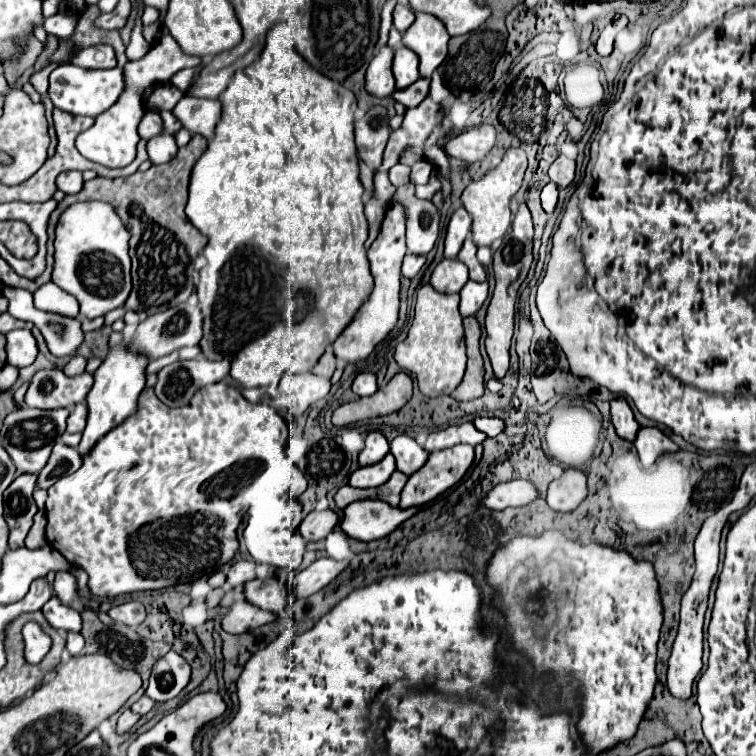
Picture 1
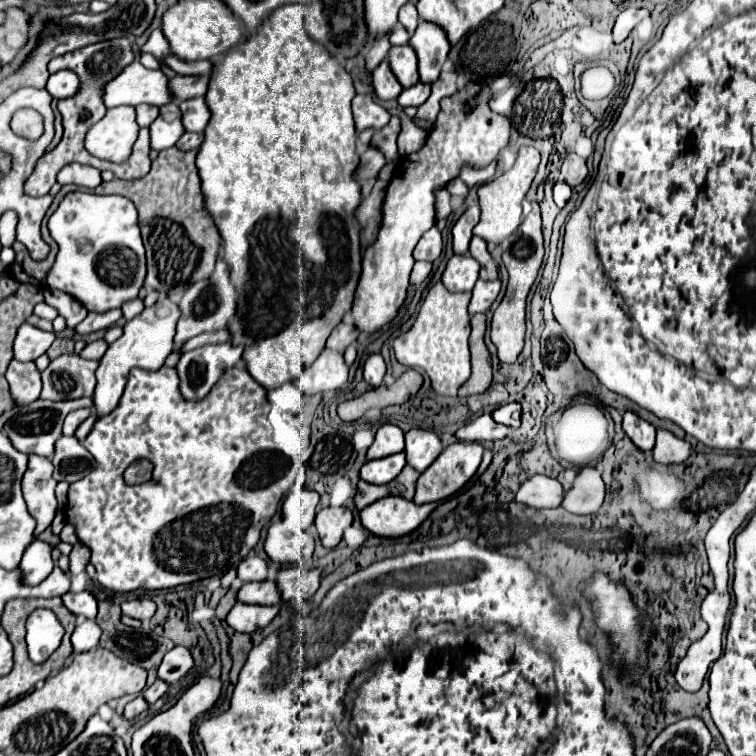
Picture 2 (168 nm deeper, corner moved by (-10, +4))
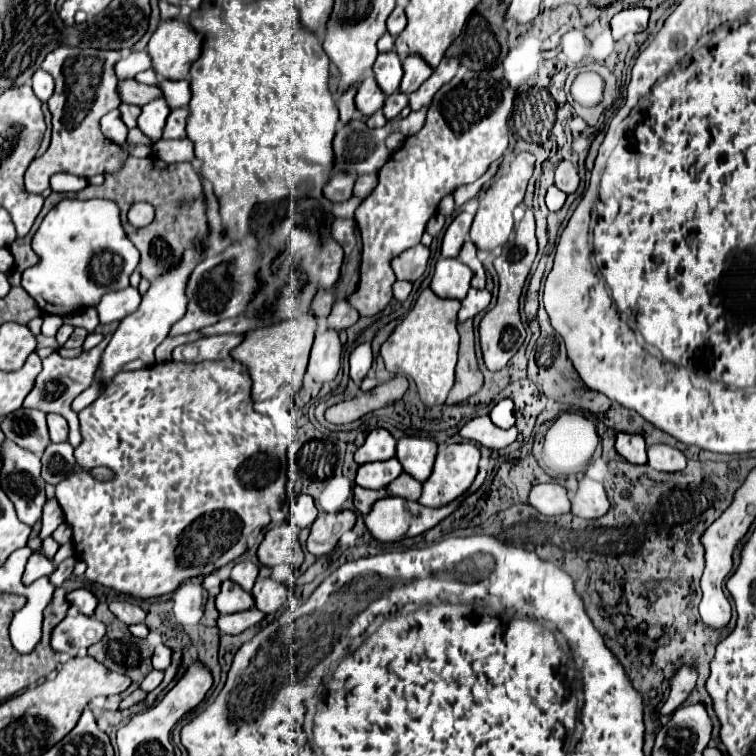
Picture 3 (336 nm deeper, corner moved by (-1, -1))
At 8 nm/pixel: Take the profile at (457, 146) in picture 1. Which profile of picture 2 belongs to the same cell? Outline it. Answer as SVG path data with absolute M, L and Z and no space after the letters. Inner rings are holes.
M468 82L454 96L448 96L448 98L440 100L440 116L436 118L432 130L428 132L428 138L426 138L424 146L418 152L402 156L398 160L394 176L392 176L392 180L386 188L384 204L382 204L382 226L378 230L376 242L370 248L366 248L366 252L364 252L362 276L360 276L356 294L354 294L352 318L354 318L354 324L362 332L374 332L374 330L382 328L386 322L390 322L398 314L400 306L404 304L406 290L408 290L408 276L410 276L412 266L414 266L412 250L418 244L418 240L422 238L422 234L436 224L434 194L438 190L442 190L448 184L448 180L458 178L458 174L464 166L484 168L498 156L498 152L502 148L508 146L512 122L510 122L510 118L492 112L488 102L490 102L490 90L484 90L480 82Z

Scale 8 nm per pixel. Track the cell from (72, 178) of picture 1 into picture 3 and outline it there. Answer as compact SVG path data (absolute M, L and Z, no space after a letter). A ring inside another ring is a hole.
M55 173L51 177L51 189L59 191L59 193L73 193L73 191L81 191L85 189L89 183L83 177L75 177L69 173Z

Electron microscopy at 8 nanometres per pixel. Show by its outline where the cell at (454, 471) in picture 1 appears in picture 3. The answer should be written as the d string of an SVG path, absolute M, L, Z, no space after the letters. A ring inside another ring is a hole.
M463 441L457 444L440 445L431 477L427 481L423 481L423 493L419 497L419 503L427 505L427 507L441 507L441 505L447 505L453 499L457 499L473 483L473 479L475 479L478 472L478 464L479 447L476 443Z

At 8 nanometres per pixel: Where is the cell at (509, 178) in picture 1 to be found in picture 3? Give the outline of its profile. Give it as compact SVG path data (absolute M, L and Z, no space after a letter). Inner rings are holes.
M519 153L515 157L515 161L511 163L509 173L499 177L495 183L491 183L491 187L479 197L479 211L477 211L471 231L469 231L469 237L477 245L477 249L493 251L495 247L507 243L507 239L513 231L513 209L523 201L527 181L533 173L533 163L535 163L535 157L531 153Z

